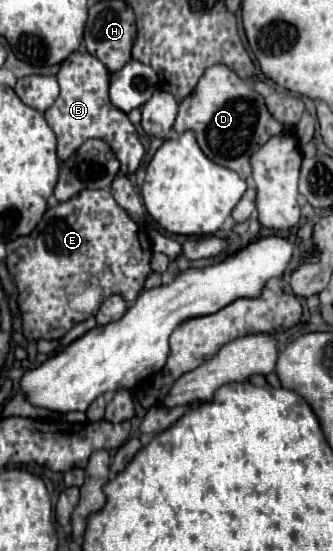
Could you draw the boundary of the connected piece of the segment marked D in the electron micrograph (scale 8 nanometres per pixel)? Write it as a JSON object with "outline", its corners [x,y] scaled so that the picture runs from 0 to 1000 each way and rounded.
{"outline":[[[670,116],[616,127],[586,163],[538,189],[538,207],[520,232],[538,243],[550,243],[556,236],[580,236],[616,283],[664,301],[694,305],[730,327],[754,319],[748,287],[778,265],[790,265],[814,247],[886,240],[886,229],[844,225],[802,203],[790,174],[760,163],[754,145],[724,145]]]}

